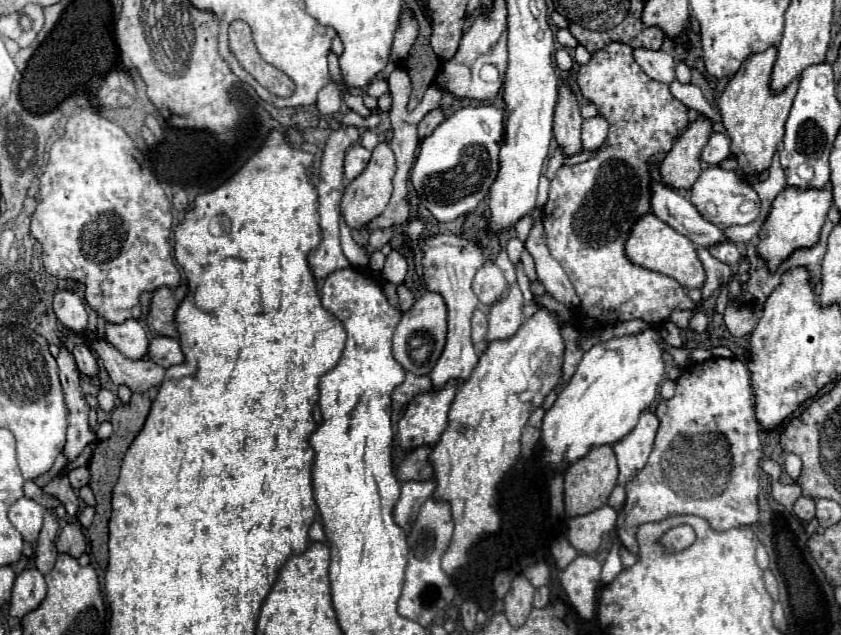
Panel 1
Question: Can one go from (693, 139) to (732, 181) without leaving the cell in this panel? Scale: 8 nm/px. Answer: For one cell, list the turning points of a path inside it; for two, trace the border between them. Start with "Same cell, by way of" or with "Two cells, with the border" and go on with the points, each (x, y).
Two cells, with the border (688, 190), (692, 189), (692, 186), (696, 183), (696, 180), (698, 179), (698, 176), (700, 175), (701, 169), (703, 167)

